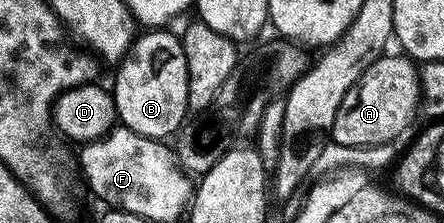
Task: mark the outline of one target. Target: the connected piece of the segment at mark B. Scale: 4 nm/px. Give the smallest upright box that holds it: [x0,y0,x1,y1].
[111,28,190,140]

